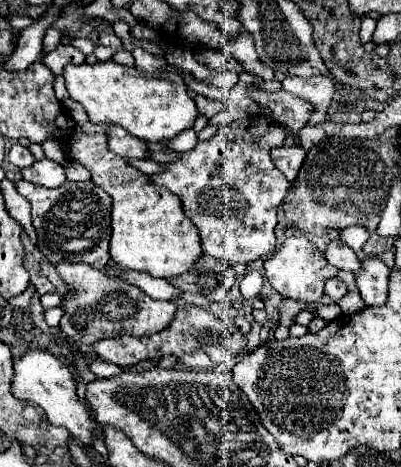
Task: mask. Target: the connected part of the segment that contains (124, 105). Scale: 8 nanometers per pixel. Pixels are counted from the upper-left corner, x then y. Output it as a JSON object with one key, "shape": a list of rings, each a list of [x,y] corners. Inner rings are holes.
{"shape":[[[107,61],[93,65],[67,65],[63,77],[71,99],[85,107],[91,123],[119,125],[145,141],[169,141],[181,131],[191,129],[199,115],[197,105],[179,75],[155,77],[141,73],[137,67],[133,71],[115,61]]]}

